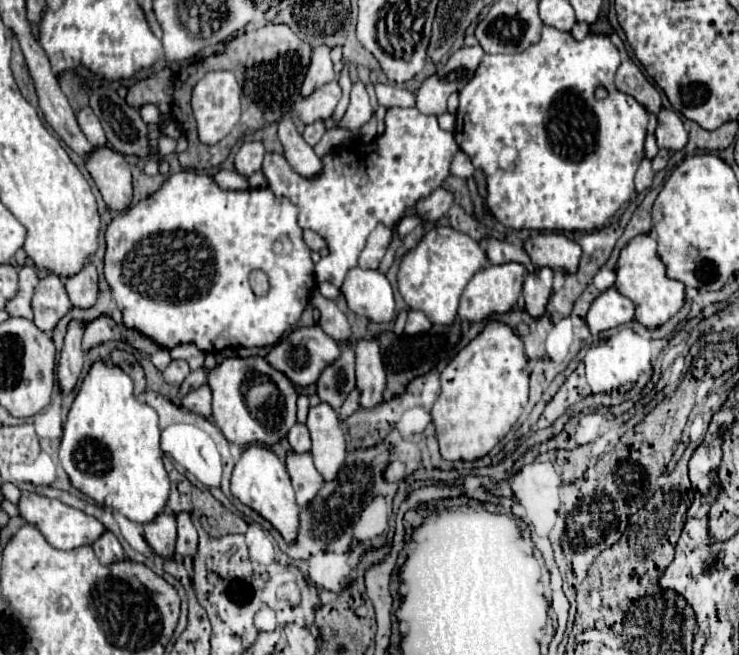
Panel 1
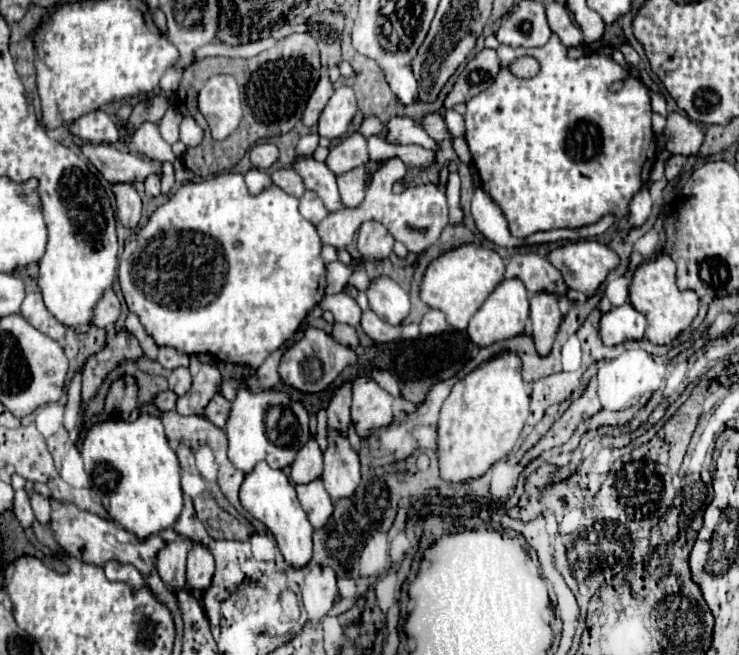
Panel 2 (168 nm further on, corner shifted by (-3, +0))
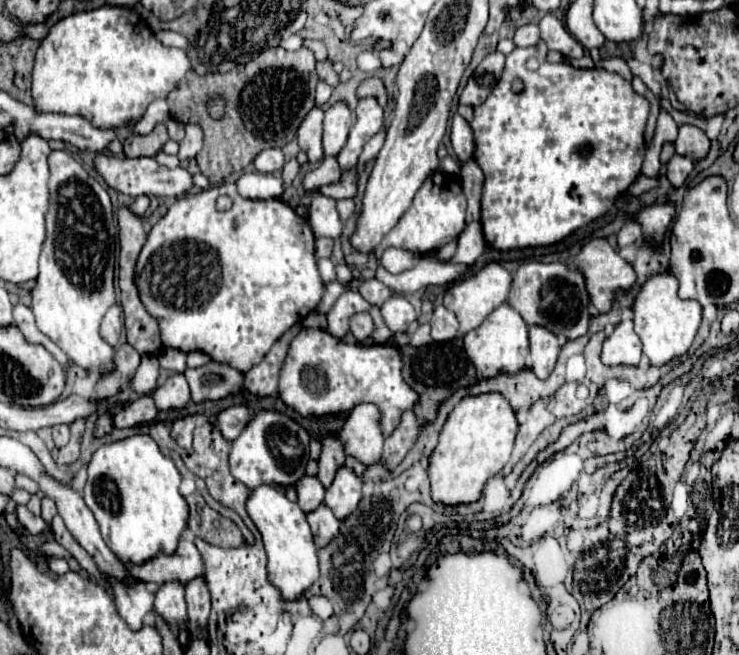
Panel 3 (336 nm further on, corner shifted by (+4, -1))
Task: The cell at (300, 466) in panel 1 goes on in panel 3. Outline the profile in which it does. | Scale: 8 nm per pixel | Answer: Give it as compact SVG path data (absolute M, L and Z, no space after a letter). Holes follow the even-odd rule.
M321 503L315 511L307 513L307 523L311 527L317 547L327 545L337 535L337 529L339 529L339 519L333 515L333 511L325 503Z

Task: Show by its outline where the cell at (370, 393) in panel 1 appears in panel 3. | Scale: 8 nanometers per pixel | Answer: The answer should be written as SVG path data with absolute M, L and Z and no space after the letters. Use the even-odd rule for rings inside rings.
M361 403L351 409L339 437L345 445L345 453L359 459L363 465L371 465L381 459L383 431L381 409L373 403Z

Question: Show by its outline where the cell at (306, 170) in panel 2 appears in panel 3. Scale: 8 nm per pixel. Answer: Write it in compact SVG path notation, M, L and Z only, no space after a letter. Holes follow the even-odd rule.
M313 191L311 195L311 211L309 211L309 225L315 233L315 237L339 237L343 231L341 219L337 215L335 199L327 197L319 191Z

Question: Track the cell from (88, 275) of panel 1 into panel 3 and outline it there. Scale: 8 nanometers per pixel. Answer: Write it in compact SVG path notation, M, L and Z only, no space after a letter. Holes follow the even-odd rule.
M113 305L113 307L105 313L105 317L103 317L103 321L101 321L101 337L103 337L109 345L117 347L121 329L123 329L121 309L119 309L119 305Z

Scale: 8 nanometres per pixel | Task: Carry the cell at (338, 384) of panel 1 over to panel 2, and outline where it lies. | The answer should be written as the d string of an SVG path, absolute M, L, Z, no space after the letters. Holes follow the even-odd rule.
M342 384L328 406L328 430L338 430L342 436L346 436L346 430L350 426L350 402L352 402L352 386Z

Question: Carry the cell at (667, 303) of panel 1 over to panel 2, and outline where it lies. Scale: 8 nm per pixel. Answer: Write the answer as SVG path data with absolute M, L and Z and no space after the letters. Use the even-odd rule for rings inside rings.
M662 254L656 260L650 260L638 266L630 286L630 302L640 314L646 316L648 320L646 340L650 340L652 344L670 344L692 324L692 320L698 316L698 306L700 306L696 292L690 292L690 290L682 292L678 288L676 264L668 254Z

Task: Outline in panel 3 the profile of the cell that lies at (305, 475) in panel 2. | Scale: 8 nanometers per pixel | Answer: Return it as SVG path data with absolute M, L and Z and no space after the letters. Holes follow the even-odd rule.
M303 475L301 479L297 479L297 481L293 483L293 487L295 487L295 491L297 491L297 505L299 505L305 513L313 511L313 509L323 501L325 489L323 489L323 485L321 485L321 481L319 481L317 477Z

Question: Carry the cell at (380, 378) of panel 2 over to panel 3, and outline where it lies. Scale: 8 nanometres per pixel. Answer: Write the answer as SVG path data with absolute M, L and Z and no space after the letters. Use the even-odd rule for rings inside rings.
M411 409L403 411L399 425L385 439L383 461L389 461L389 465L397 465L405 457L405 453L413 447L413 441L417 439L417 429L419 429L419 421L415 419L413 411Z

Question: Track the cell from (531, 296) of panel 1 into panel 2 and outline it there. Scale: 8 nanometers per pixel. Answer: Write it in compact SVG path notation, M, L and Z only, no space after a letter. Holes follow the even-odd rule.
M546 292L534 294L530 298L530 320L532 320L532 338L536 344L536 352L540 356L548 356L562 320L562 314L558 310L558 300Z

